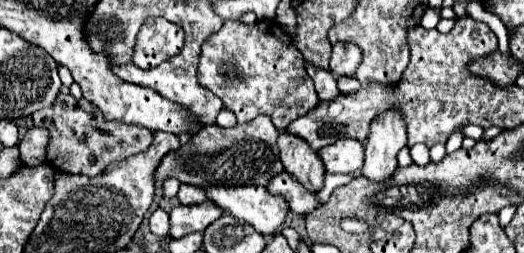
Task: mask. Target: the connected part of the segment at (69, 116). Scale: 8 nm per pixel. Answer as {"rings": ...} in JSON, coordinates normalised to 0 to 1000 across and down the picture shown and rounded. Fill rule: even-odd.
{"rings":[[[111,372],[111,395],[95,427],[80,427],[61,458],[65,498],[88,498],[95,514],[92,640],[126,688],[187,696],[202,656],[240,632],[252,609],[275,601],[290,561],[290,522],[271,498],[206,482],[191,427],[168,395],[141,395],[134,372]]]}

